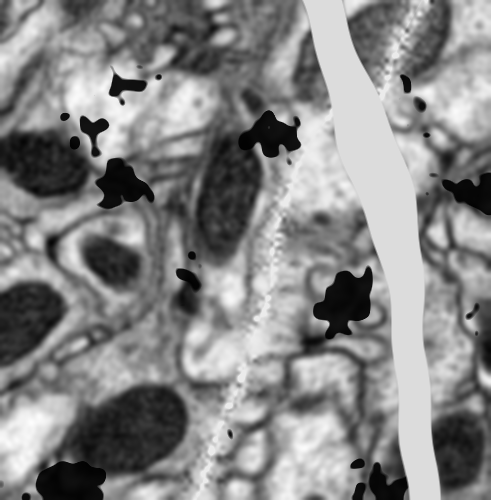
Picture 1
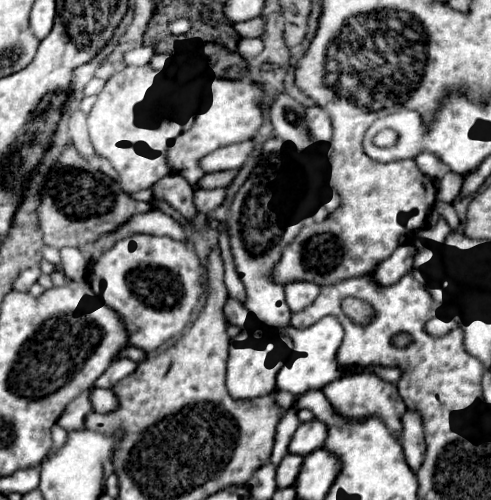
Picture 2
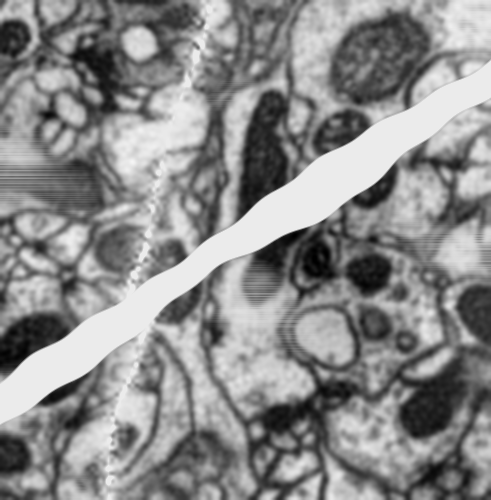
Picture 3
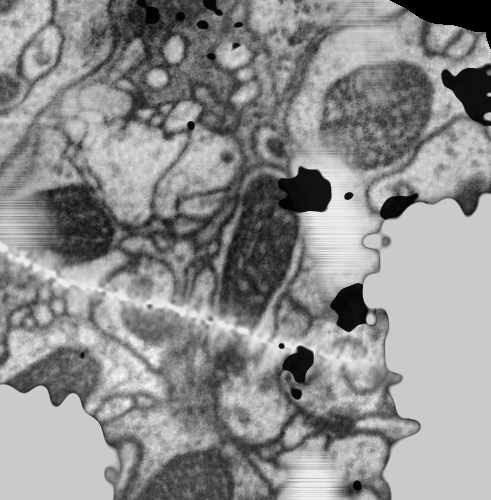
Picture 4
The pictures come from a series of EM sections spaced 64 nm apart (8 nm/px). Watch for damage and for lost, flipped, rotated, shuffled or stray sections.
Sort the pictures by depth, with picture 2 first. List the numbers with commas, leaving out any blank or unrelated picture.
2, 1, 4, 3

